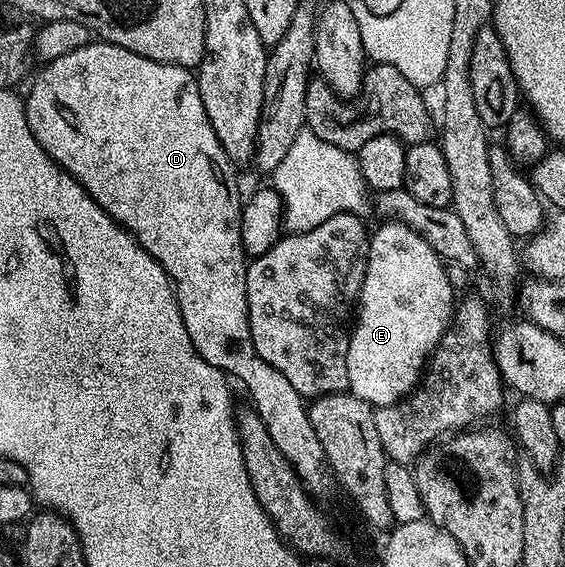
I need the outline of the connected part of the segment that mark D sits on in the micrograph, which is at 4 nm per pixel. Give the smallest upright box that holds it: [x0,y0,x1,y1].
[25,40,333,500]

